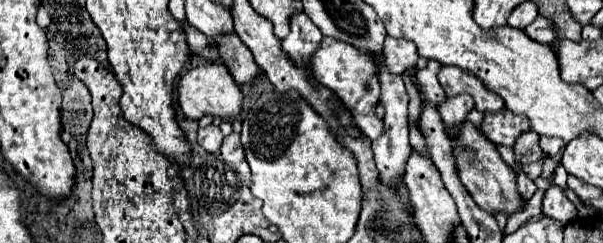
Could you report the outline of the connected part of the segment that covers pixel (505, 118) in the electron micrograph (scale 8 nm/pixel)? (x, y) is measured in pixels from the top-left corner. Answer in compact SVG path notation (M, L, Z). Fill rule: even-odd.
M501 109L497 113L485 113L479 129L493 145L513 147L517 137L529 131L531 125L525 115L515 115L509 109Z

